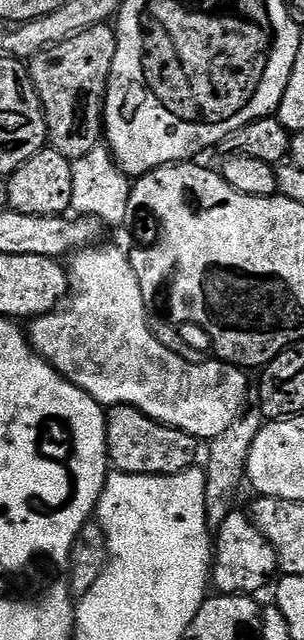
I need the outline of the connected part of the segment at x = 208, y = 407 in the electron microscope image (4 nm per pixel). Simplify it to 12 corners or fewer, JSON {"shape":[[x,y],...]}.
{"shape":[[91,244],[30,323],[100,406],[200,440],[244,409],[230,362],[155,339],[128,251]]}

